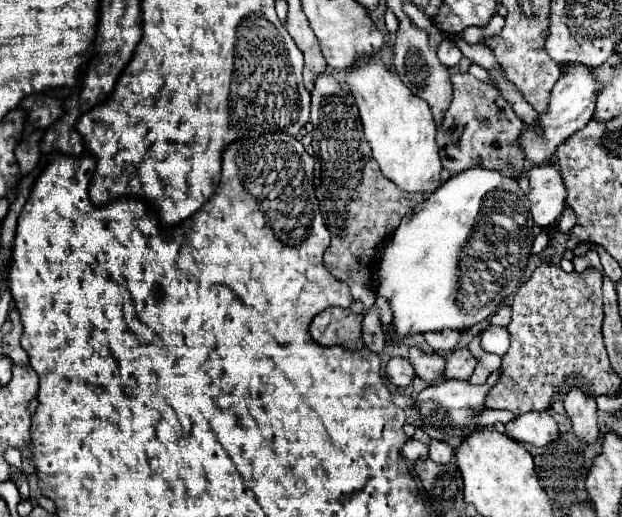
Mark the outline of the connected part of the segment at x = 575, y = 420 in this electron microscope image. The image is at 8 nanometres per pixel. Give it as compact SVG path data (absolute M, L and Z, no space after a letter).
M570 387L564 395L564 407L566 415L572 421L572 431L586 443L594 443L598 437L598 425L596 425L596 399L592 395L586 395L580 387Z

